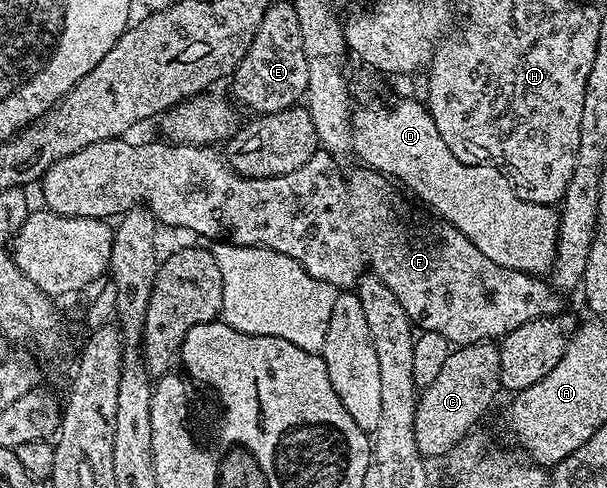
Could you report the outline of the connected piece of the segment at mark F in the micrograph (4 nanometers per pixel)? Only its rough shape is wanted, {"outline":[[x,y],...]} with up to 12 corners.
{"outline":[[94,142],[38,184],[59,216],[278,250],[417,329],[496,342],[561,311],[547,279],[318,150],[250,178],[219,147]]}

